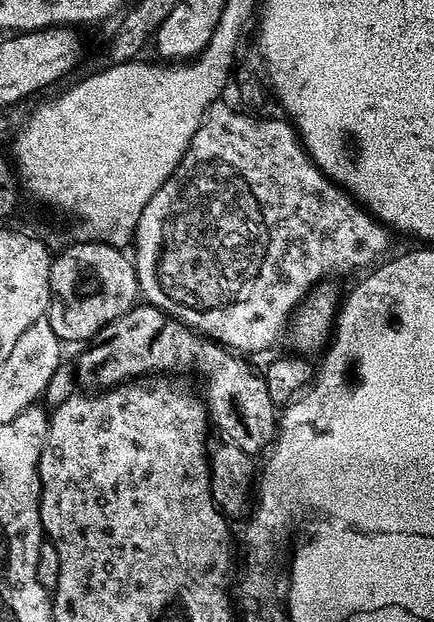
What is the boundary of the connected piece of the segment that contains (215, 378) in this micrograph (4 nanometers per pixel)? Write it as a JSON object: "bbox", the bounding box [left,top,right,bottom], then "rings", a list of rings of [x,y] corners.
{"bbox":[77,302,277,454],"rings":[[[143,302],[134,308],[130,308],[124,316],[118,316],[116,320],[113,322],[109,322],[109,326],[105,326],[100,332],[95,335],[91,341],[86,345],[87,348],[83,353],[79,356],[79,364],[77,363],[77,379],[78,383],[82,385],[84,389],[87,390],[106,390],[109,388],[115,388],[118,384],[124,382],[134,381],[136,378],[147,378],[152,374],[167,374],[163,372],[187,372],[192,368],[193,371],[196,372],[197,375],[200,376],[201,379],[204,380],[207,385],[204,386],[203,392],[201,391],[202,399],[205,401],[207,405],[207,412],[210,418],[210,421],[220,428],[221,431],[224,432],[226,439],[230,441],[230,443],[236,444],[238,448],[241,450],[245,450],[246,452],[252,454],[262,453],[264,449],[270,445],[271,441],[275,439],[275,433],[277,431],[277,405],[273,403],[273,401],[269,398],[269,390],[266,389],[266,382],[264,377],[260,375],[258,372],[255,373],[253,369],[250,368],[249,365],[246,364],[246,359],[240,358],[234,351],[228,350],[224,345],[214,341],[209,336],[204,336],[202,332],[196,332],[193,328],[188,328],[186,324],[182,324],[180,320],[175,320],[171,316],[167,316],[164,314],[160,308],[153,308],[150,304]]]}

